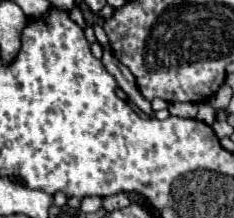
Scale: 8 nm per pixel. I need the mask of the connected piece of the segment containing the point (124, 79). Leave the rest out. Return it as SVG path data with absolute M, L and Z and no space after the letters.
M93 23L93 29L95 29L95 39L97 39L97 43L99 43L101 49L103 49L101 61L103 61L105 69L117 79L119 87L129 95L129 99L131 99L145 115L153 115L151 103L141 97L141 93L139 93L139 89L137 89L137 85L135 85L135 77L131 75L131 71L129 71L125 65L121 65L121 63L115 59L115 55L111 53L111 45L109 45L109 39L107 39L103 27L101 27L99 23Z

